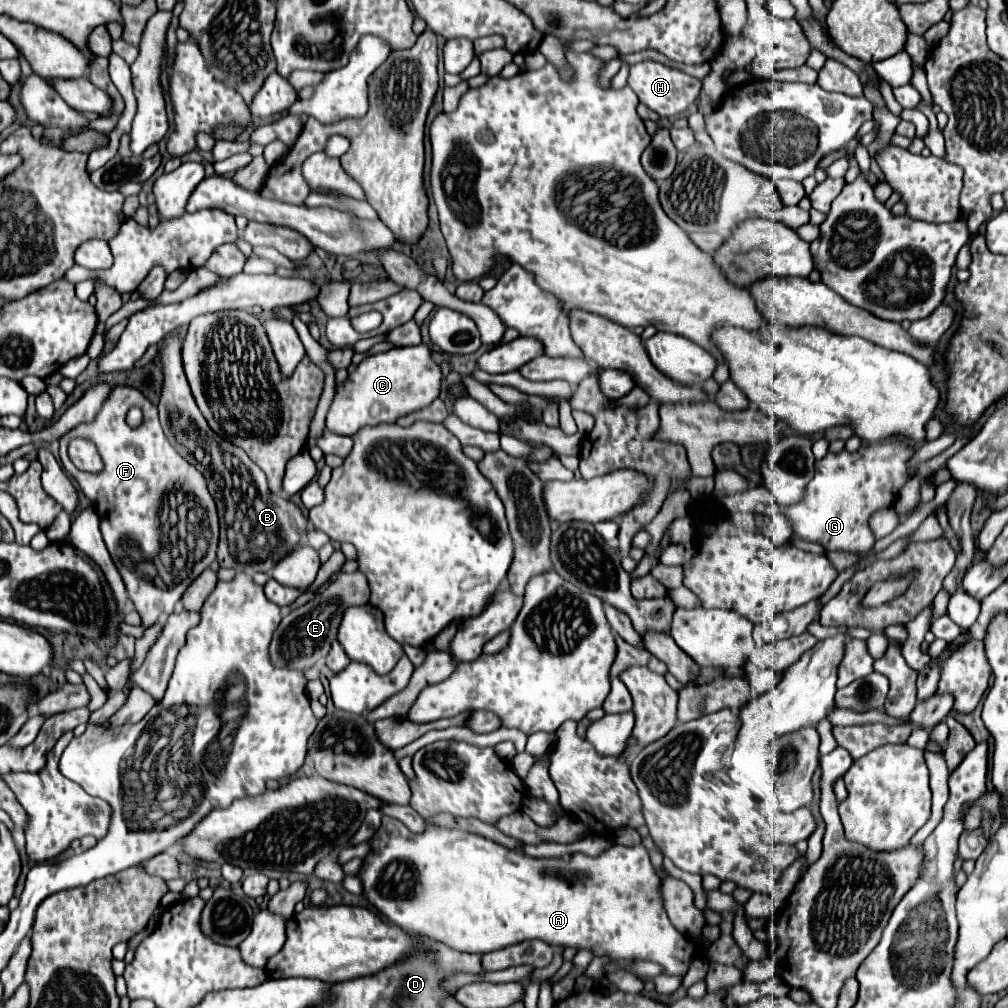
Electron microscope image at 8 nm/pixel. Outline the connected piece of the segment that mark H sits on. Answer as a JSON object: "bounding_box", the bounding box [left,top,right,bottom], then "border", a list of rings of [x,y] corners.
{"bounding_box":[627,60,701,118],"border":[[[643,60],[643,62],[633,64],[629,70],[627,84],[637,94],[641,104],[645,104],[647,108],[651,108],[653,112],[657,112],[663,118],[683,114],[697,100],[699,90],[701,90],[701,82],[697,78],[693,78],[693,76],[689,76],[677,68],[655,62],[655,60]]]}

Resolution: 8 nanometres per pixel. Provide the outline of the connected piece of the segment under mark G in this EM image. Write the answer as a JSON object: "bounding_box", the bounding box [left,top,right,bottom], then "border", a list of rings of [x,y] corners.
{"bounding_box":[783,440,911,556],"border":[[[889,440],[889,444],[865,444],[859,452],[827,454],[815,464],[815,476],[807,484],[805,500],[783,510],[793,522],[793,534],[803,540],[821,544],[829,552],[847,552],[863,556],[873,550],[875,536],[867,524],[869,514],[881,506],[891,506],[899,488],[907,482],[907,460],[911,448],[905,440]]]}

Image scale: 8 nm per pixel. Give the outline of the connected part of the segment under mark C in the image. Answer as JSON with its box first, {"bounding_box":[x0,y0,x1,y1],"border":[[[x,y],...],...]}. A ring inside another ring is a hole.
{"bounding_box":[327,344,441,436],"border":[[[425,344],[391,348],[387,352],[365,358],[345,384],[337,390],[327,414],[327,428],[341,436],[353,436],[365,426],[393,424],[397,418],[427,408],[441,394],[441,366],[433,358],[433,350]]]}

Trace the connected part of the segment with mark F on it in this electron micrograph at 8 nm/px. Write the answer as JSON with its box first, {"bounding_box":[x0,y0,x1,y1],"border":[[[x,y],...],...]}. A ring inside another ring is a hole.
{"bounding_box":[59,386,219,626],"border":[[[131,386],[113,388],[95,420],[71,428],[59,438],[59,444],[65,470],[77,480],[79,490],[91,500],[101,518],[103,540],[125,580],[129,598],[143,618],[143,626],[155,624],[161,614],[175,610],[191,582],[215,560],[219,516],[205,476],[165,438],[157,406]],[[131,406],[143,408],[145,420],[139,428],[129,428],[125,422]],[[77,436],[97,444],[105,462],[103,472],[89,474],[71,464],[67,444]]]}

